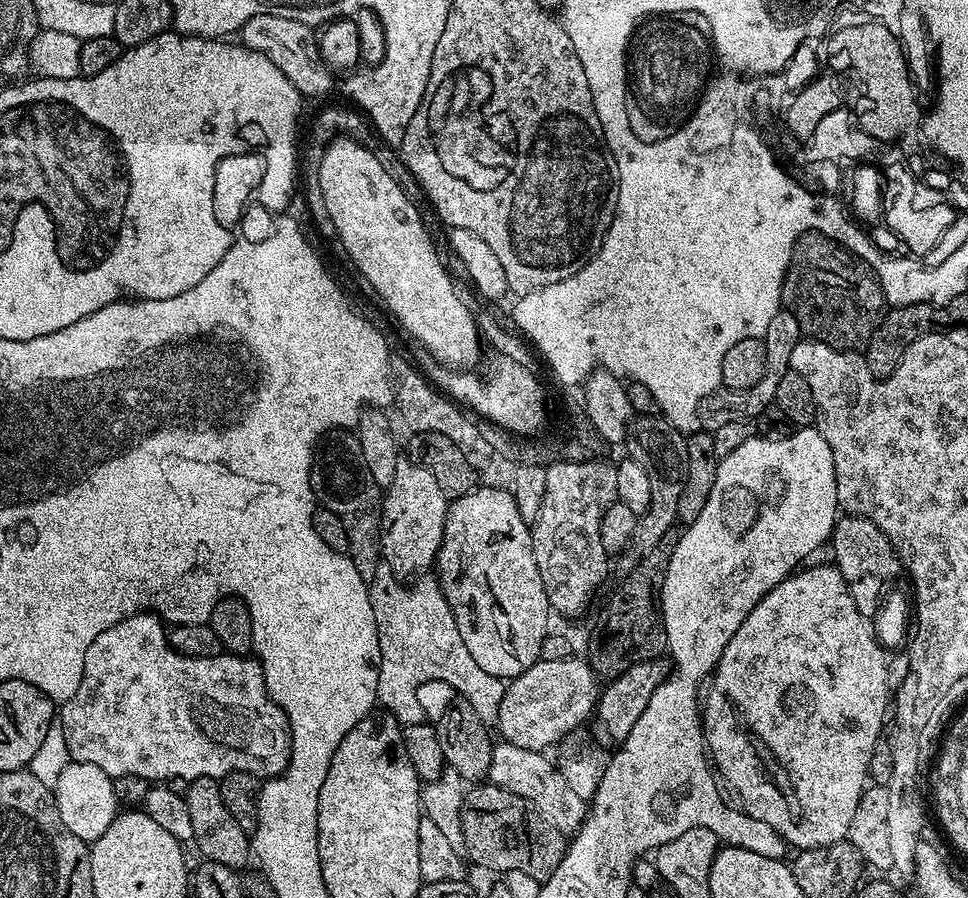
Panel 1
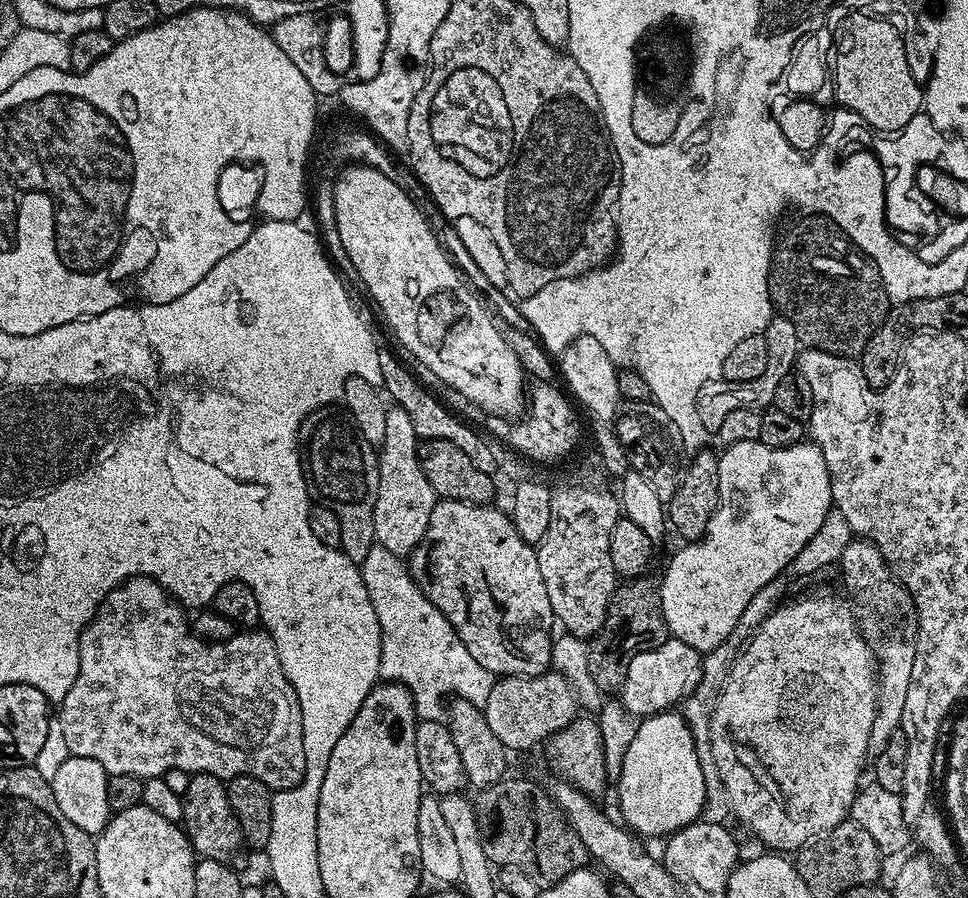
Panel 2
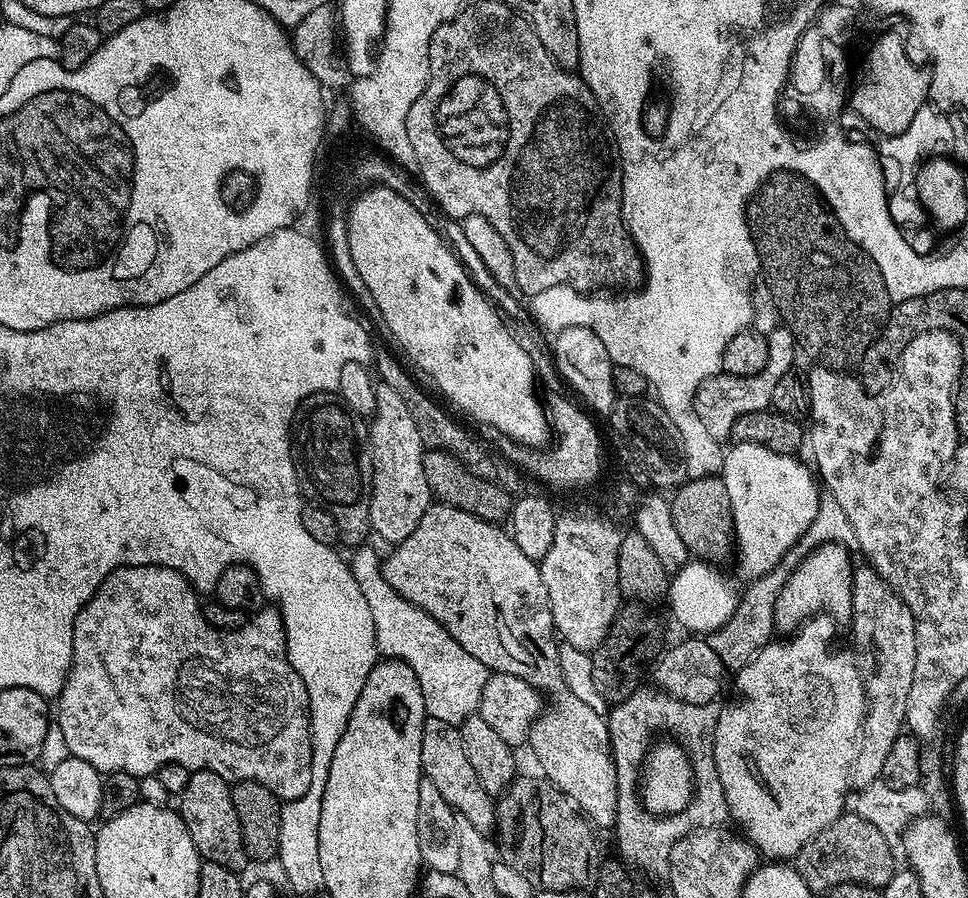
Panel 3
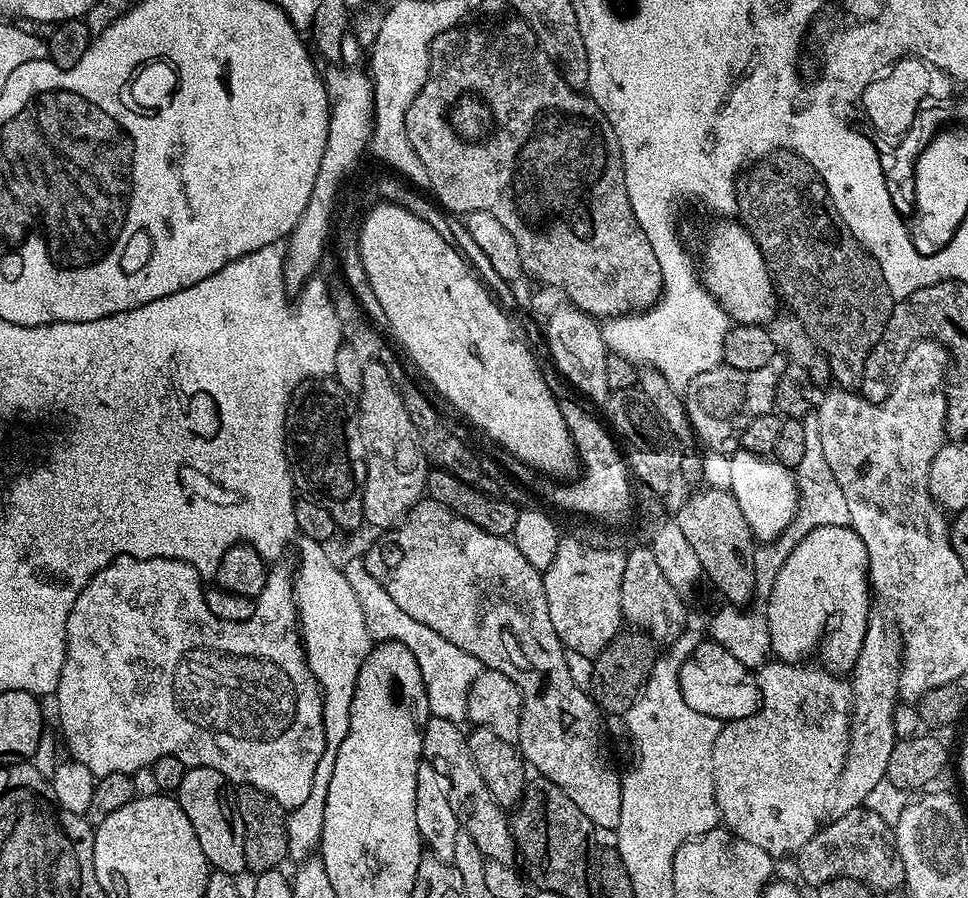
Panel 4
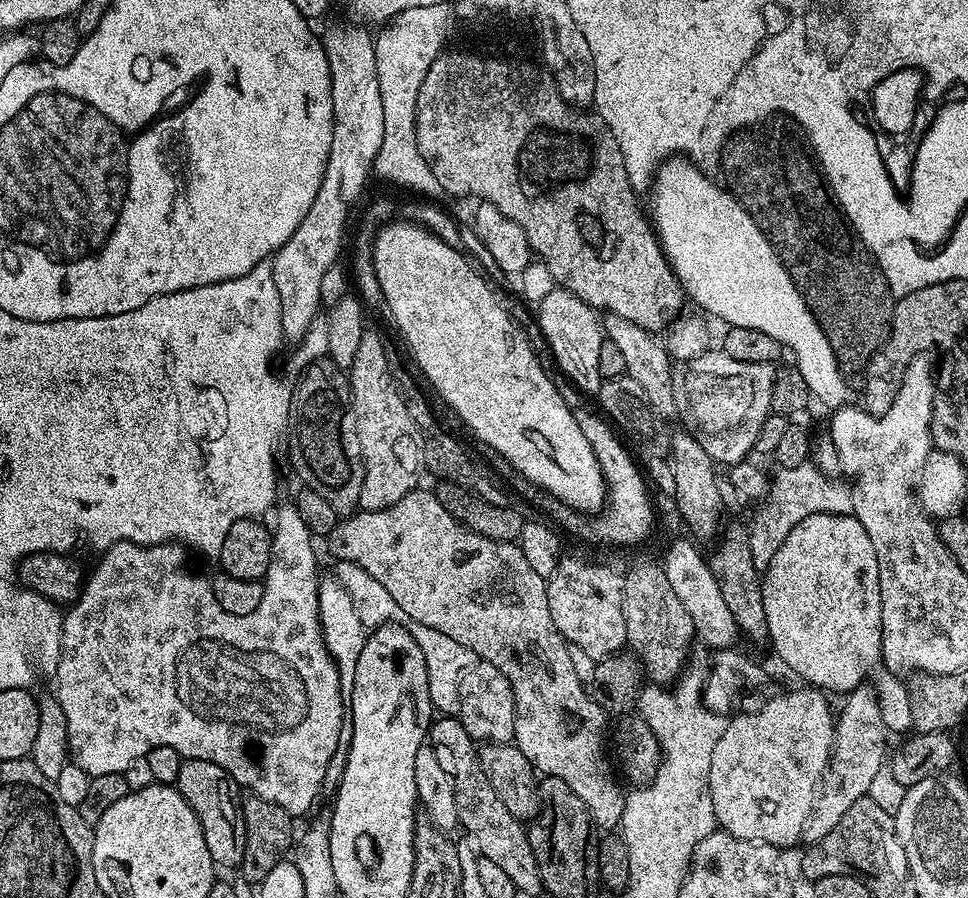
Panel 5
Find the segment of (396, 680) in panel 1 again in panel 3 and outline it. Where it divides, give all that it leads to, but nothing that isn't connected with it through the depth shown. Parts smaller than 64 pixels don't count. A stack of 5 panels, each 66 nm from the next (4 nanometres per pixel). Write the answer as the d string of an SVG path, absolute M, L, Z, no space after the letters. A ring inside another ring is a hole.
M360 546L353 551L356 553L350 556L350 567L374 618L379 655L401 665L404 663L416 675L428 716L457 726L463 724L480 707L482 686L486 686L490 669L482 666L478 658L466 654L466 650L462 650L462 646L458 646L458 642L454 642L454 638L450 638L448 631L430 618L430 614L397 594L384 577L381 553L368 547Z

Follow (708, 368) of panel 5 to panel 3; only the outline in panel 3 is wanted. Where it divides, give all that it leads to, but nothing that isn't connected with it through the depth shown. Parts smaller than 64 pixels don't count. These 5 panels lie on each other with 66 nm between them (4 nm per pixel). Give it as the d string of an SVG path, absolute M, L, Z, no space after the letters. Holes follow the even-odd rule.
M787 326L779 327L767 333L770 358L758 374L753 376L717 374L706 378L698 386L694 407L698 418L702 418L702 426L706 426L710 438L721 442L727 441L732 435L732 427L738 418L751 412L765 411L771 405L774 386L778 383L778 378L782 378L782 374L793 371L795 364L792 363L796 360L796 352L798 353L796 336Z

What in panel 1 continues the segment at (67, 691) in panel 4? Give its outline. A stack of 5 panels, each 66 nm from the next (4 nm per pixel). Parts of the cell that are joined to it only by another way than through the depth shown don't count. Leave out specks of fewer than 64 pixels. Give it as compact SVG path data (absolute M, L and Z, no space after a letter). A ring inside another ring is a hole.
M147 611L137 612L122 622L102 630L94 642L90 642L90 650L86 650L86 662L82 670L82 682L78 690L74 690L74 698L59 705L58 721L65 734L66 746L73 761L90 763L104 770L115 778L122 774L138 774L150 782L167 782L170 778L186 778L197 780L203 776L222 778L231 772L249 772L261 778L271 778L284 773L288 768L288 759L292 754L292 731L288 728L288 719L279 706L272 701L268 687L264 681L264 670L259 659L244 660L240 654L221 654L219 656L184 656L172 649L168 642L166 628L159 616Z

